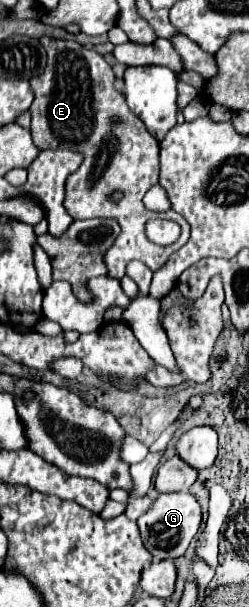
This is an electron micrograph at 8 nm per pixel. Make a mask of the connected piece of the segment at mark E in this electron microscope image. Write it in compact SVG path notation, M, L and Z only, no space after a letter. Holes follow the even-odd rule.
M41 37L41 43L47 51L47 67L41 75L30 79L31 87L35 91L35 101L31 105L31 137L37 149L73 149L81 151L85 155L85 163L67 177L65 183L65 209L73 219L113 218L121 226L121 235L117 243L105 253L105 265L109 267L109 275L113 279L121 279L125 275L125 267L129 261L137 259L143 261L151 271L157 271L165 265L171 253L175 253L179 247L183 247L189 239L189 223L179 213L161 213L161 219L169 219L181 225L181 237L169 245L161 247L147 239L145 235L145 223L153 217L159 217L159 213L149 211L143 205L143 195L151 185L159 179L159 143L145 131L145 125L125 103L125 95L115 89L115 75L111 65L93 49L87 49L75 41L61 41L61 39L49 39ZM113 119L119 119L119 125L113 125ZM111 191L123 191L123 199L119 203L113 203L107 199Z

